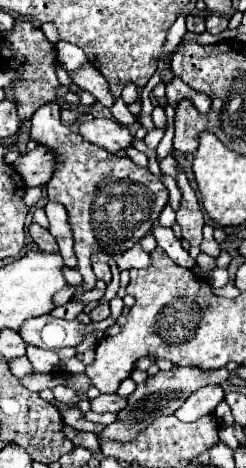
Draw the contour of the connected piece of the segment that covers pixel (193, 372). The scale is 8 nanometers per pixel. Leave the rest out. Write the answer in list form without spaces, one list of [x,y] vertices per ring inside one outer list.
[[[171,367],[169,371],[159,371],[157,375],[147,377],[145,383],[137,385],[135,393],[129,395],[129,407],[119,411],[119,421],[111,423],[101,435],[105,439],[117,439],[117,441],[131,441],[139,431],[143,431],[151,421],[155,421],[161,415],[171,415],[179,409],[181,403],[187,401],[189,395],[193,395],[199,387],[207,387],[207,385],[215,385],[215,383],[223,383],[229,379],[229,371],[225,367],[221,369],[197,369],[197,367]]]

